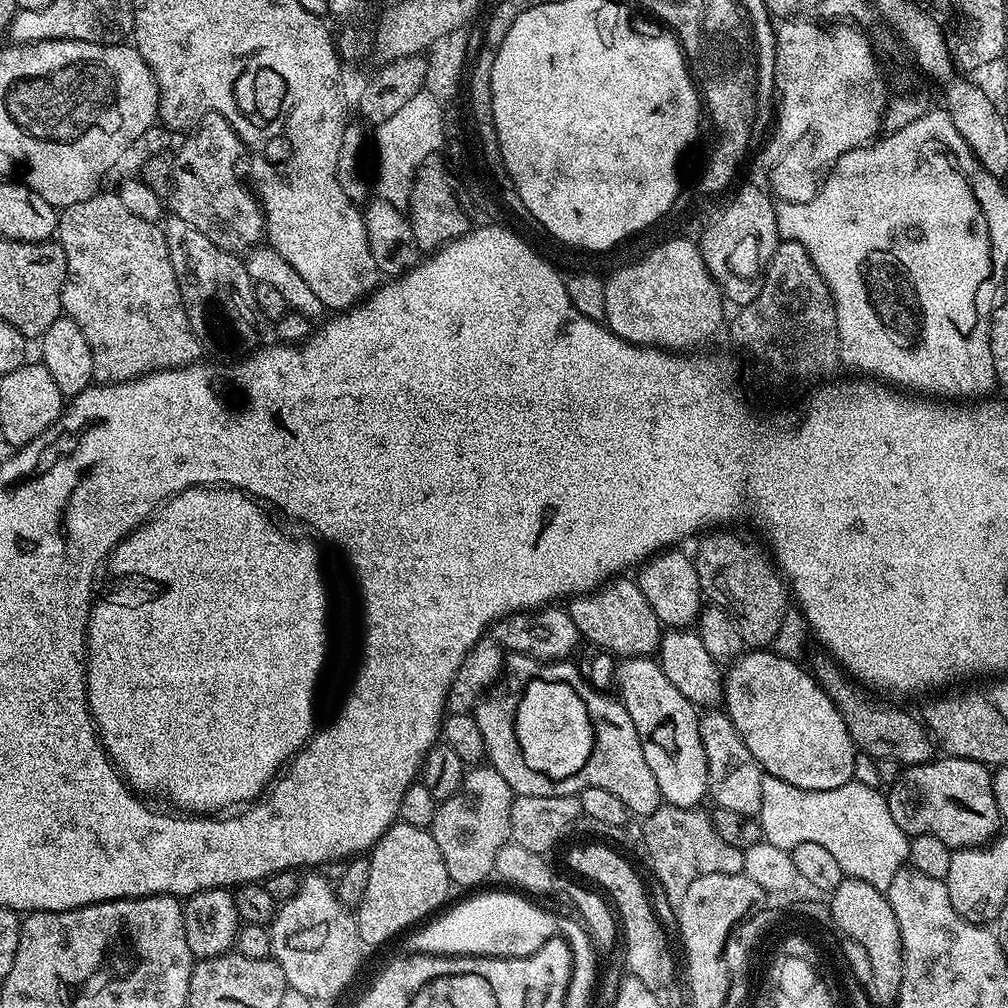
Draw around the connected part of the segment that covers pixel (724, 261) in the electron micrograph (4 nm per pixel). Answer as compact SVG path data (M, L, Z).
M750 182L724 215L711 224L704 236L701 254L706 262L706 270L710 270L714 282L724 293L725 301L732 303L733 300L736 306L749 304L758 298L760 287L764 284L764 271L776 245L782 240L776 225L777 207L773 197L761 188L756 182Z

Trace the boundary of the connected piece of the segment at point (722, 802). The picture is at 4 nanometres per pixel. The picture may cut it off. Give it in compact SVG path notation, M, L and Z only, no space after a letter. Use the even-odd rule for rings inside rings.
M717 707L699 713L702 750L706 750L708 767L708 796L716 808L725 808L745 818L759 817L762 806L762 778L760 763L750 754L746 742L736 732L727 711Z

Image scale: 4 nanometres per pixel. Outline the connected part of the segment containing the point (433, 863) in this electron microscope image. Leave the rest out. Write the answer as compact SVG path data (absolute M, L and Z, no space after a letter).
M403 822L393 824L370 849L367 859L369 877L365 896L354 912L360 939L365 945L384 944L400 931L403 933L419 925L425 918L431 917L448 896L450 881L446 862L442 862L442 850L438 850L438 842L434 842L428 828Z

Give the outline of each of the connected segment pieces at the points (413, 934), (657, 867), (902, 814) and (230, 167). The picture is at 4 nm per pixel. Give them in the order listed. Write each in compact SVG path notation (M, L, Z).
M508 890L500 891L504 892L484 892L481 896L472 896L469 900L454 905L449 912L441 911L439 915L429 919L423 926L409 931L407 933L407 936L409 935L407 951L412 954L431 954L433 956L498 956L501 958L528 956L532 952L537 952L546 941L557 935L557 917L555 915L551 916L546 909L531 904L528 901L531 899L525 898L523 895L513 894Z
M661 803L658 810L643 817L644 848L652 863L656 880L668 892L679 894L694 882L694 878L706 874L743 873L744 853L739 848L721 843L718 832L712 824L712 817L703 812L703 807L683 808L673 804Z
M945 755L926 764L905 767L886 795L894 822L898 822L909 837L929 832L953 850L987 844L997 835L996 827L1002 824L992 793L989 765L966 758Z
M208 156L205 160L177 163L170 189L171 211L202 234L206 234L222 251L243 253L259 245L266 236L264 213L260 211L253 189L245 184L240 181L240 176L236 173L236 164L232 160L219 160L216 156Z

